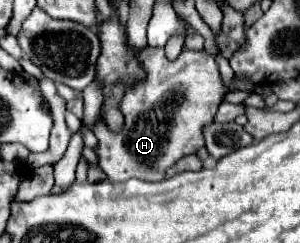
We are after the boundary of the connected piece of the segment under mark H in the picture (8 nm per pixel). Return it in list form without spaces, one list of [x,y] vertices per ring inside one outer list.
[[[147,45],[137,55],[137,61],[141,63],[145,77],[129,83],[123,93],[119,103],[119,111],[125,117],[123,129],[107,129],[103,109],[99,111],[93,127],[97,137],[95,153],[99,157],[99,167],[111,183],[121,183],[133,177],[143,181],[163,181],[165,171],[171,165],[205,145],[201,129],[213,121],[217,105],[225,97],[225,85],[219,75],[217,59],[205,49],[183,49],[175,61],[169,61],[161,47]]]

